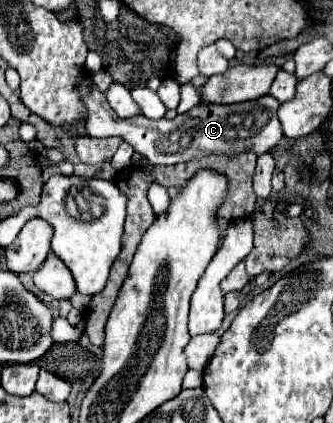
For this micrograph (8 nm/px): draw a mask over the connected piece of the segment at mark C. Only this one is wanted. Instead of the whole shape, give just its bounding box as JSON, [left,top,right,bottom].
[76,77,284,165]

